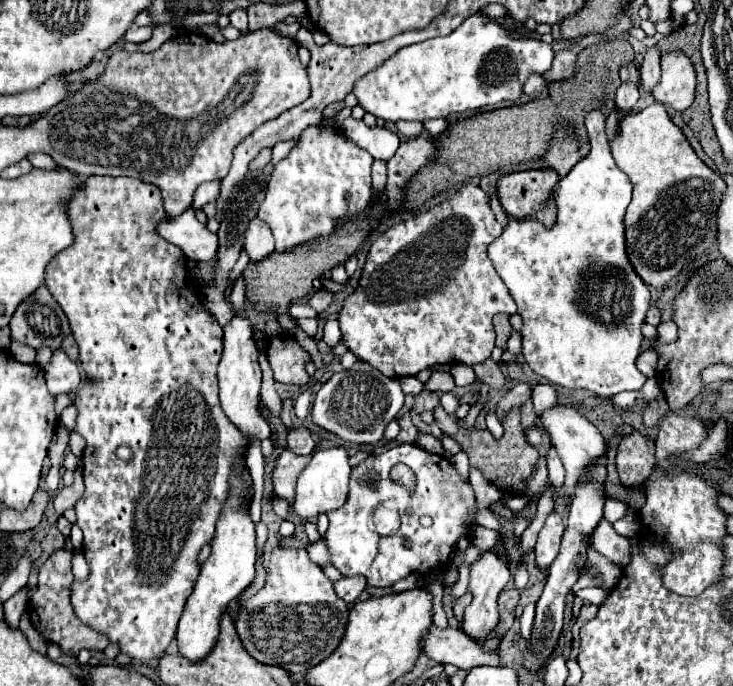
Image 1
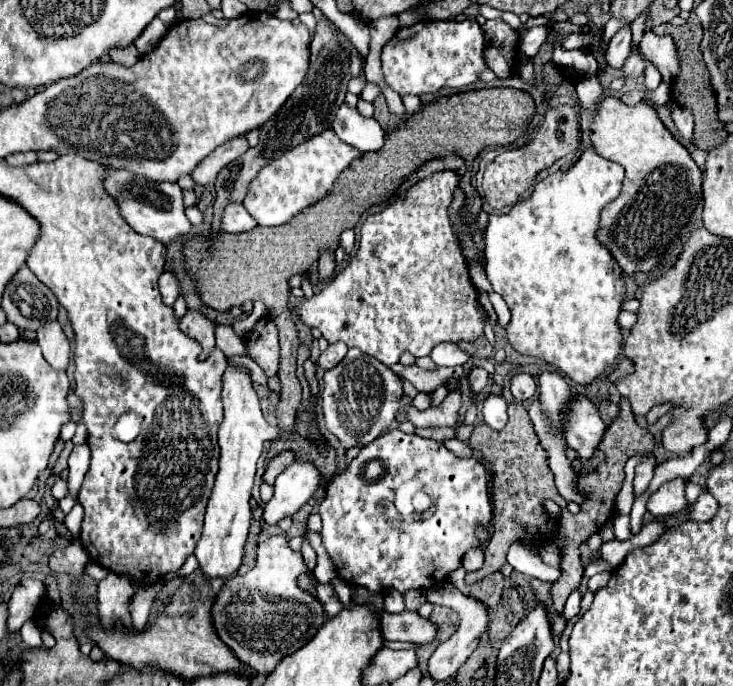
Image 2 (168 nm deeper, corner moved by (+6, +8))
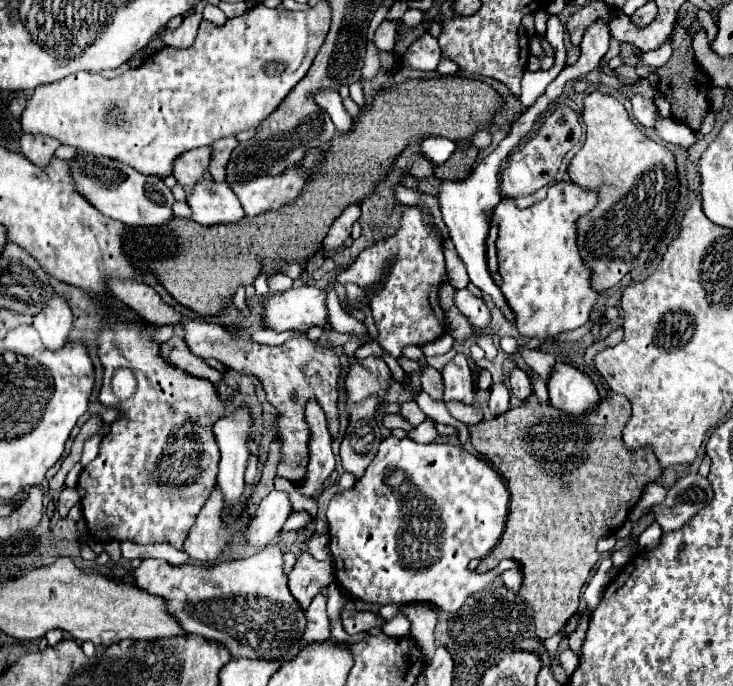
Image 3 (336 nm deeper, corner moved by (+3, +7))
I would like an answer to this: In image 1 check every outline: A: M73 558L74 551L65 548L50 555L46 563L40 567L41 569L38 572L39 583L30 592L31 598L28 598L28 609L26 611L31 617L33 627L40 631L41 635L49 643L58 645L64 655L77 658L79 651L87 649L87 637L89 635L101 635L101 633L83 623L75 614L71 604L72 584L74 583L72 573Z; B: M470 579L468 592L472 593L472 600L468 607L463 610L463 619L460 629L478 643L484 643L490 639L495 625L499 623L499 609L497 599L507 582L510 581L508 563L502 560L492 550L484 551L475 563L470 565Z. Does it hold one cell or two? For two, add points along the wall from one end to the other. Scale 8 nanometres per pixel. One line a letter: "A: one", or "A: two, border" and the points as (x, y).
A: one
B: one

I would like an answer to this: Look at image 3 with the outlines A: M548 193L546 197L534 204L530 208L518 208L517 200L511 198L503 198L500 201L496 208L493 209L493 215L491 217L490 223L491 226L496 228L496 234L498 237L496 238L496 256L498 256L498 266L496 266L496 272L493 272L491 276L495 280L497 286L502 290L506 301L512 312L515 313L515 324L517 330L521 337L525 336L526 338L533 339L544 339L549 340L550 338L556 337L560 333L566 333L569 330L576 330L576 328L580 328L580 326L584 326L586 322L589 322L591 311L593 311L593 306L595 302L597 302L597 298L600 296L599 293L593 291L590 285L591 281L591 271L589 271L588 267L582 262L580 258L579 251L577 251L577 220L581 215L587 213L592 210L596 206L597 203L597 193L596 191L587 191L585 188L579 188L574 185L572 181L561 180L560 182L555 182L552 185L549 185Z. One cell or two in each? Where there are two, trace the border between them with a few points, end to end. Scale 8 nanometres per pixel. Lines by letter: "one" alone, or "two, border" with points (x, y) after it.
A: one

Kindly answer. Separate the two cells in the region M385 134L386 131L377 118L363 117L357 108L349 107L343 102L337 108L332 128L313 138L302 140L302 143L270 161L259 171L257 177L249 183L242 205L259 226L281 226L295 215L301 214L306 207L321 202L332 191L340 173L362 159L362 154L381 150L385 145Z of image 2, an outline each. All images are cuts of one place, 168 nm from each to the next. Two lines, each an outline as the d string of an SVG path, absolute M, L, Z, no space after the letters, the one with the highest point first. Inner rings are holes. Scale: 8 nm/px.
M344 102L337 108L332 130L339 139L360 149L362 154L379 151L385 145L386 131L377 118L363 117L357 108Z
M329 128L313 138L302 140L302 143L263 167L249 183L242 205L257 220L259 226L281 226L295 215L301 214L306 207L321 202L332 191L340 173L360 159L362 151L339 139L332 128Z

